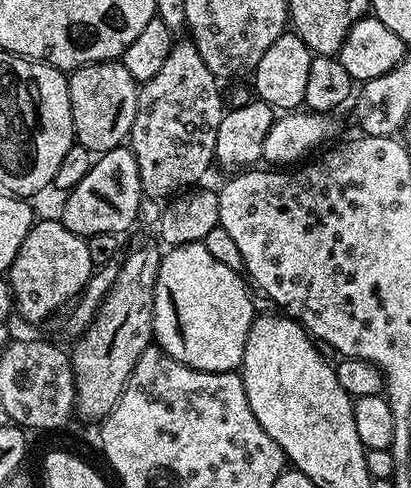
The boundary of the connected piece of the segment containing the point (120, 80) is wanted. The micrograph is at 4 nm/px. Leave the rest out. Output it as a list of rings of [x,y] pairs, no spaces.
[[[119,60],[96,61],[92,65],[83,65],[80,69],[71,70],[68,77],[70,91],[70,115],[74,119],[75,144],[89,150],[92,155],[108,153],[112,149],[121,148],[129,140],[136,114],[136,94],[138,83],[126,71]]]

